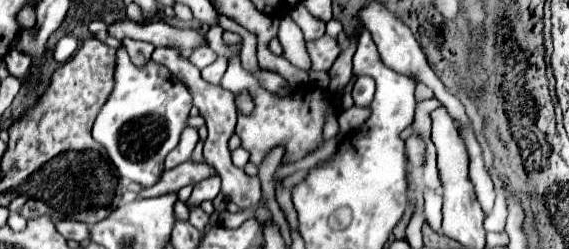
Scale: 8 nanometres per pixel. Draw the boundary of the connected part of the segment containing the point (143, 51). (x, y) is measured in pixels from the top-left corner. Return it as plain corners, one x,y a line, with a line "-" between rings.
123,38
123,44
125,44
125,48
127,48
127,52
129,52
129,56
131,56
131,60
133,60
135,64
143,64
145,60
149,60
149,58
151,58
151,52
155,50
153,44
135,42
135,40
131,40
131,38

